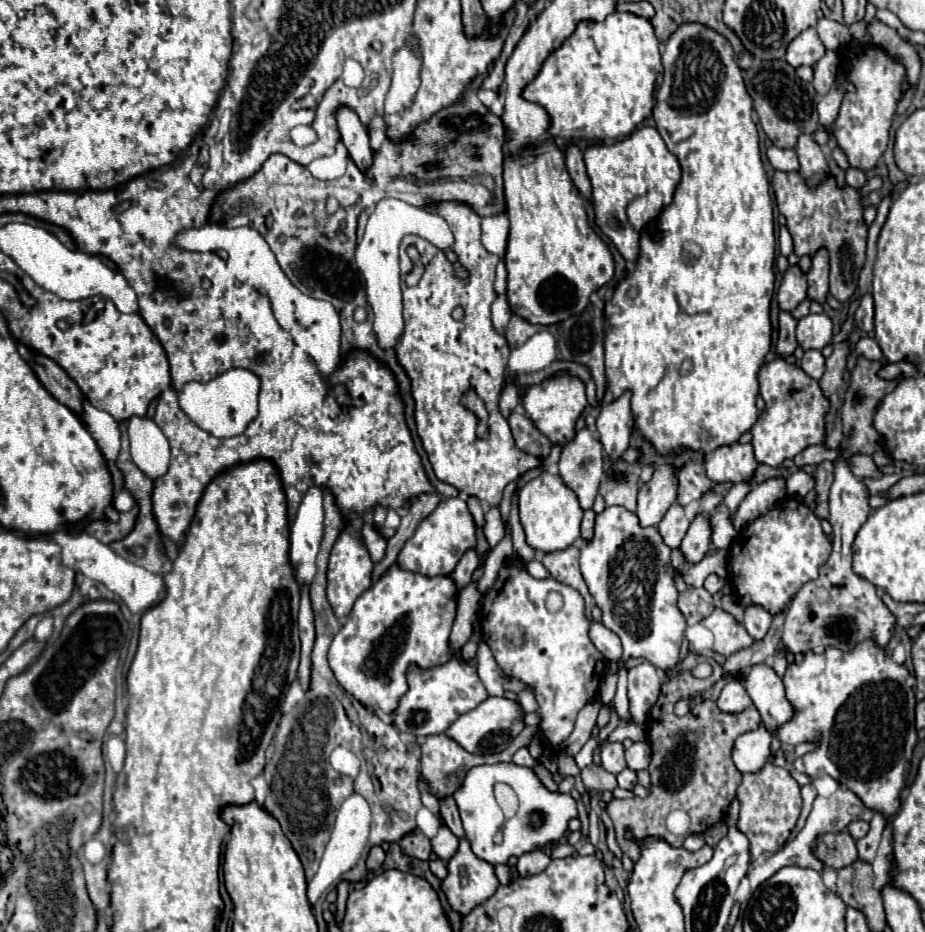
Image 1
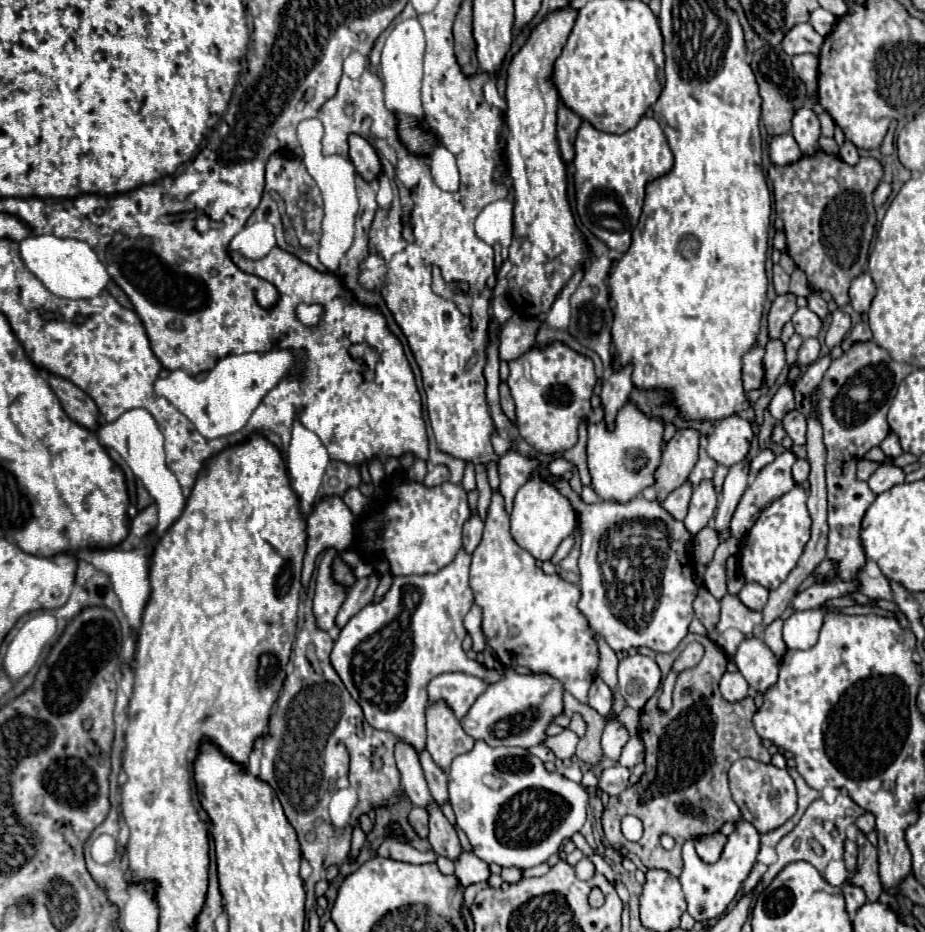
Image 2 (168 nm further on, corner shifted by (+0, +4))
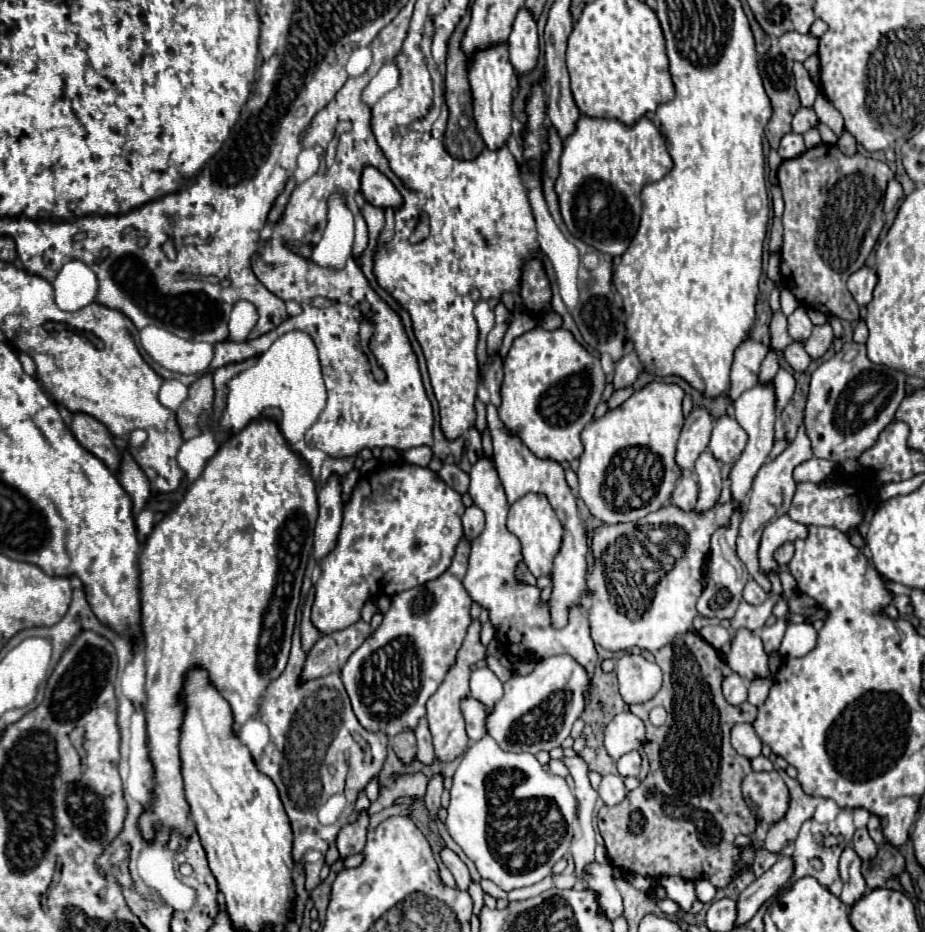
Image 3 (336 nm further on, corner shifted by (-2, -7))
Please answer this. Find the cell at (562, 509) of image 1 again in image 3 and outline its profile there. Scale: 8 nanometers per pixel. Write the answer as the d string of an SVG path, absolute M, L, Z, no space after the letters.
M528 493L522 499L518 499L516 503L512 503L510 517L508 517L508 529L512 535L516 535L520 539L522 559L524 559L526 567L530 569L530 573L534 577L550 575L554 555L558 553L558 547L562 545L562 525L558 521L554 509L550 507L548 499L544 495Z

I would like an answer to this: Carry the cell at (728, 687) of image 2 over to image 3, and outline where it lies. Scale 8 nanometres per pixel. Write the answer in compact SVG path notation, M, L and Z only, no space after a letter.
M732 673L732 675L724 677L724 681L722 681L722 693L724 693L724 699L730 705L744 703L746 701L746 691L748 691L748 683L738 673Z

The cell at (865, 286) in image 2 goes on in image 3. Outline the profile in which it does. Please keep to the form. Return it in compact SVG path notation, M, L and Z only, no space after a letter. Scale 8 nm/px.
M860 267L858 271L854 271L848 279L848 291L852 293L854 301L858 305L868 305L872 299L872 291L876 287L876 271L874 267Z

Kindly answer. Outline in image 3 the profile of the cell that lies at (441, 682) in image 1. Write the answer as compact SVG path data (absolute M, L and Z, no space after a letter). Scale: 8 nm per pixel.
M468 697L462 699L462 715L466 719L466 733L472 741L478 741L486 735L486 715L482 703Z

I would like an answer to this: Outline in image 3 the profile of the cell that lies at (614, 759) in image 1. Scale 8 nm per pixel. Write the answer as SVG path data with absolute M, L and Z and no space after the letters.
M630 711L616 715L604 731L604 747L610 757L620 759L624 753L634 751L644 741L644 723Z

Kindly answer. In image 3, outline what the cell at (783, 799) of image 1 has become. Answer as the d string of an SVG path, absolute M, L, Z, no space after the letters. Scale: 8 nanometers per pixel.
M778 771L746 775L742 781L742 791L744 795L750 795L750 805L754 807L756 817L768 825L774 823L774 819L782 819L790 803L786 783Z

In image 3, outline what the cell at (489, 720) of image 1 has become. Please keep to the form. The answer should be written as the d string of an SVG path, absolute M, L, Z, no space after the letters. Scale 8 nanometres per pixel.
M570 655L540 659L532 673L512 677L504 683L504 697L486 719L488 733L504 751L538 753L560 747L570 735L574 721L584 711L584 693L590 689L586 669Z

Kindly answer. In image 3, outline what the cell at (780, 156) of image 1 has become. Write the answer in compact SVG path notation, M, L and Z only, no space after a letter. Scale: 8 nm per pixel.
M786 133L782 137L782 143L778 147L778 153L782 159L792 159L794 155L802 155L802 151L806 151L806 147L800 133Z

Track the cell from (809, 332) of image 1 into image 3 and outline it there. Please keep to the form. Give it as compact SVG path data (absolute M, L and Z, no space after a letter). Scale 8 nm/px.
M798 305L798 309L788 317L788 335L794 339L794 341L806 341L812 333L814 325L808 317L808 311L806 307Z

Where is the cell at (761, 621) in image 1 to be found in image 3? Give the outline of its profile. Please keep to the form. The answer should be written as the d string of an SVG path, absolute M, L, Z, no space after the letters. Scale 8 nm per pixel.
M748 581L746 587L744 587L744 601L748 601L750 605L758 605L758 603L764 603L766 601L766 593L762 591L762 587L756 583L756 581Z

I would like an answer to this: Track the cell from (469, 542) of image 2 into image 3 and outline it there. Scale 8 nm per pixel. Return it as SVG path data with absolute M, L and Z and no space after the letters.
M476 505L468 507L462 515L462 525L464 525L464 535L468 537L468 541L476 539L484 527L484 513Z

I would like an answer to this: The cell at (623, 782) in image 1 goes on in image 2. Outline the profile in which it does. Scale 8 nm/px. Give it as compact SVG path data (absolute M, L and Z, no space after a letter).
M614 764L610 768L606 768L600 776L600 788L610 794L610 796L616 796L620 792L624 792L628 788L628 778L630 778L630 770L620 766L620 764Z

